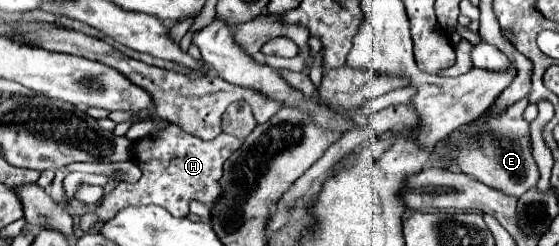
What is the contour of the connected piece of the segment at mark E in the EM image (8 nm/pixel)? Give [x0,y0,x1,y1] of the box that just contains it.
[446,99,538,197]

